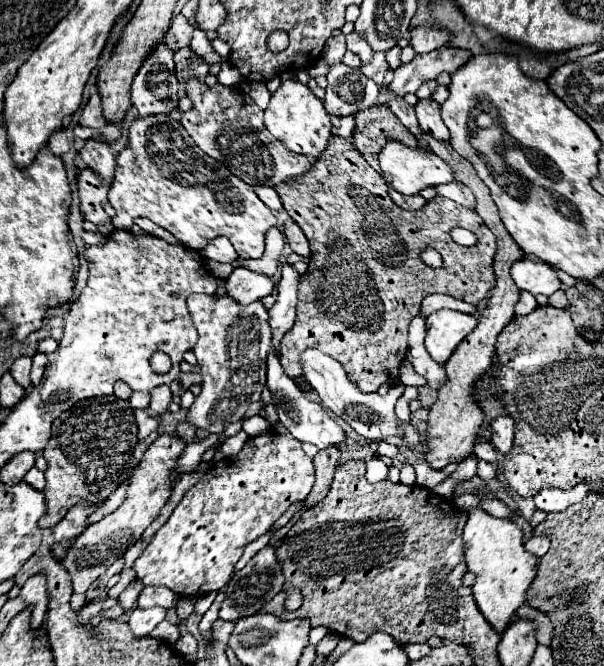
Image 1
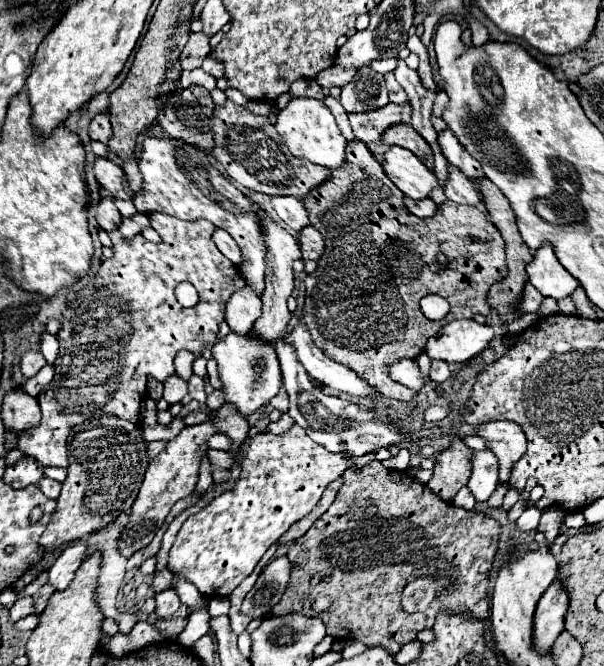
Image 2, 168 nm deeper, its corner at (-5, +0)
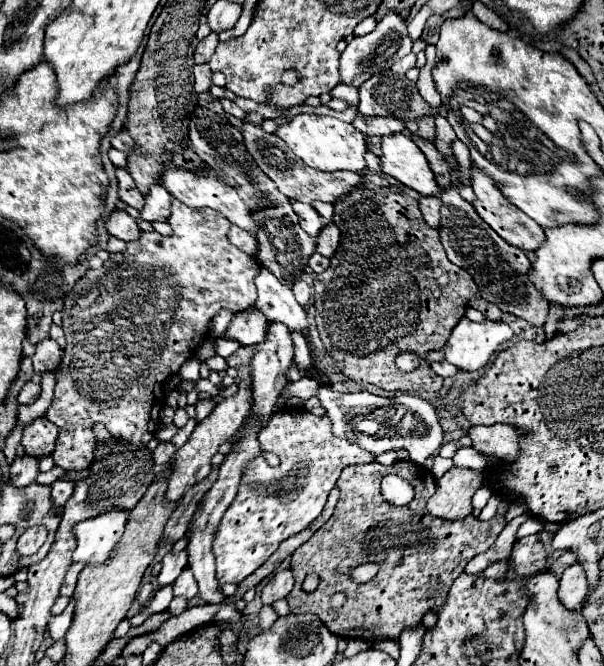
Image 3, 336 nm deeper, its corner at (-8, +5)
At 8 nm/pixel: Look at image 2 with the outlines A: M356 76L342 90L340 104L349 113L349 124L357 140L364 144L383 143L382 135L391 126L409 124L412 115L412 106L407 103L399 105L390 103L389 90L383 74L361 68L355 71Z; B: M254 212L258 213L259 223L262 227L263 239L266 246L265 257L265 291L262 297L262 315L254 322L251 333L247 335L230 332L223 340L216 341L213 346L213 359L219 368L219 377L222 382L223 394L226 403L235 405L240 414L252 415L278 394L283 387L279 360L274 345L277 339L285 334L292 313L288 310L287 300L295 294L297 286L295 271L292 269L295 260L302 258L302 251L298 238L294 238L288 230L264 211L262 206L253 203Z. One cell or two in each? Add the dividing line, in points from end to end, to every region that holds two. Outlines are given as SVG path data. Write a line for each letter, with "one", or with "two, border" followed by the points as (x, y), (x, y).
A: two, border (389, 103), (367, 112), (349, 113)
B: two, border (250, 334), (269, 342), (273, 346)

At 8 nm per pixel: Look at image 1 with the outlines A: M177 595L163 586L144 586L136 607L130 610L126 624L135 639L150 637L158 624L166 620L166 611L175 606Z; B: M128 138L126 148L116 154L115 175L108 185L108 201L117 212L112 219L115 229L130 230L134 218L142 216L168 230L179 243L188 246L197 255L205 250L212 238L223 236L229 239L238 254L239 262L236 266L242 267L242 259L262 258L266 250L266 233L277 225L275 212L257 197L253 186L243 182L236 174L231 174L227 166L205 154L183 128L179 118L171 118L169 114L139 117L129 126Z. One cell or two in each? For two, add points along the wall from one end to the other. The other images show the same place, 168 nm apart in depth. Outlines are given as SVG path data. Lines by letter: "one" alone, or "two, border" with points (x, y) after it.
A: two, border (136, 607), (160, 606), (166, 610)
B: one

